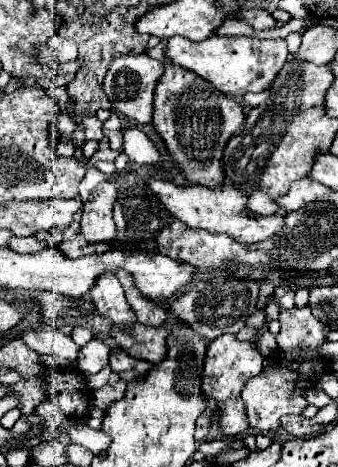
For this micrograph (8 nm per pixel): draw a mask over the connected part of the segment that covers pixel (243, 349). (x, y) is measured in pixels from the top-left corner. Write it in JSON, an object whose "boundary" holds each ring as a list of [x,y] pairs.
{"boundary":[[[222,335],[208,345],[204,371],[202,371],[202,391],[206,397],[214,399],[220,407],[220,427],[224,435],[238,435],[248,429],[246,411],[242,403],[242,387],[246,381],[262,371],[262,353],[250,341],[238,341],[236,335]]]}

